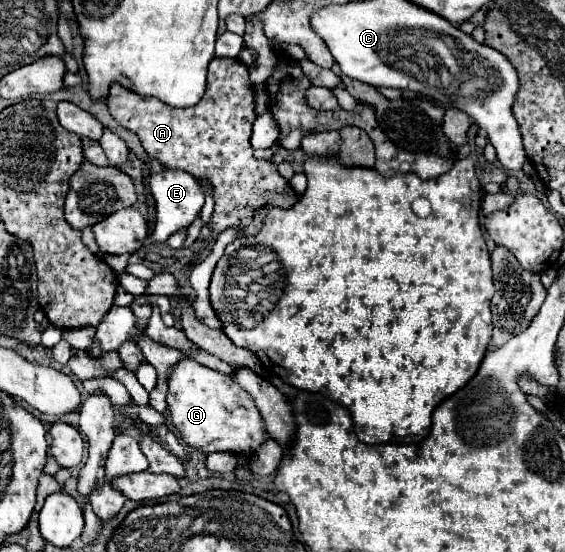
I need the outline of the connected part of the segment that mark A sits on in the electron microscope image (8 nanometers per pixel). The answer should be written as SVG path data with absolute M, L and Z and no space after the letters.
M217 57L209 63L209 67L211 69L207 75L205 97L195 107L173 109L155 97L139 97L135 93L123 89L117 83L111 85L111 89L109 89L107 107L113 115L113 119L121 127L133 131L139 137L143 149L147 151L147 155L151 159L159 161L165 169L187 171L195 179L207 181L211 185L213 199L215 199L215 211L213 211L213 217L209 223L213 241L217 239L219 233L223 233L229 227L237 229L241 237L249 237L249 235L255 235L263 227L263 221L273 207L285 209L289 205L295 205L299 195L289 185L289 181L277 173L275 163L259 163L253 157L249 139L251 139L251 125L257 115L255 115L255 85L249 81L249 67L237 59L217 59Z

